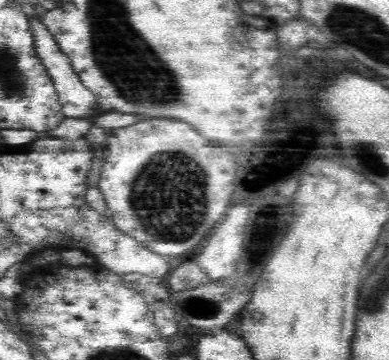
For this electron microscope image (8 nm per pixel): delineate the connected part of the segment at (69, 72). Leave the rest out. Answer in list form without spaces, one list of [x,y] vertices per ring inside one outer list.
[[[30,18],[31,28],[36,35],[36,46],[38,57],[41,58],[42,64],[46,66],[47,74],[53,80],[57,95],[59,97],[59,102],[61,102],[61,110],[65,117],[69,118],[93,118],[99,114],[99,109],[97,107],[97,96],[87,89],[87,86],[83,85],[83,82],[79,79],[79,76],[75,74],[73,70],[72,63],[60,50],[59,45],[55,42],[53,35],[48,31],[48,29],[37,20]]]

